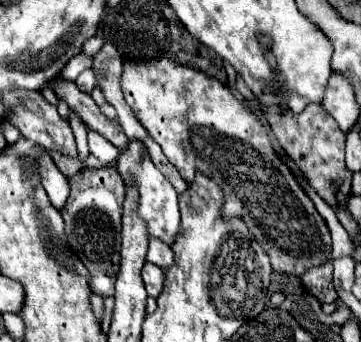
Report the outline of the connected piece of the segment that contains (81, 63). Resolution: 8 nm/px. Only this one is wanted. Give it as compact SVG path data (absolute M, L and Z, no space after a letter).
M76 55L76 57L72 57L72 59L60 69L60 77L68 79L68 81L76 81L76 77L78 77L84 69L90 69L90 63L92 63L92 57L88 57L88 55Z

